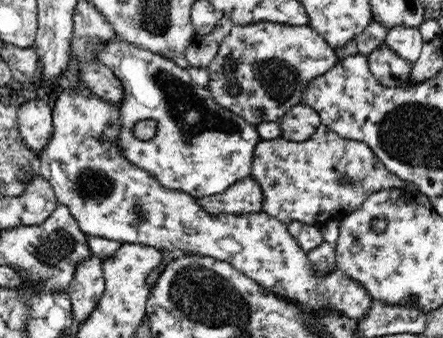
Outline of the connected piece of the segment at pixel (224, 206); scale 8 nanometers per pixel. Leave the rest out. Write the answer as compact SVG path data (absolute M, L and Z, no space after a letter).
M247 176L232 183L223 193L199 198L198 202L210 214L254 214L262 211L263 190Z

